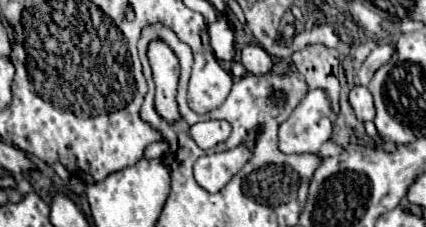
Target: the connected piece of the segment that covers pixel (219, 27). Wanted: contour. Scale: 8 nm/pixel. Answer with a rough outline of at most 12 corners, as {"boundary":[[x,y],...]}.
{"boundary":[[225,16],[209,26],[211,48],[233,62],[235,38]]}

